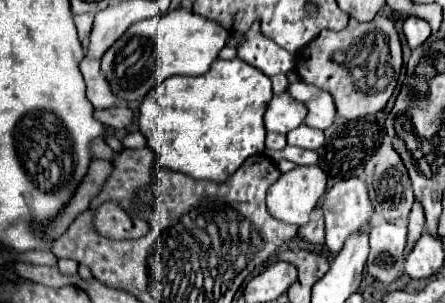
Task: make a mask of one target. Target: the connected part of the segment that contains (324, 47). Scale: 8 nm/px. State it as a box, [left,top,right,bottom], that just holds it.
[296,16,402,120]

